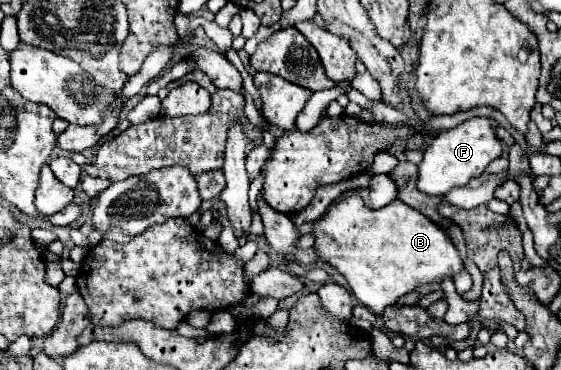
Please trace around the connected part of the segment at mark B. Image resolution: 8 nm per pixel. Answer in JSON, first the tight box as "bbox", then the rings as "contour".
{"bbox":[313,194,465,316],"contour":[[[351,194],[341,202],[335,202],[325,212],[325,216],[315,222],[313,236],[317,254],[345,276],[357,302],[363,304],[367,310],[371,310],[375,316],[383,316],[385,308],[393,306],[399,296],[409,294],[425,284],[441,284],[443,278],[447,276],[453,278],[455,274],[465,270],[459,250],[449,238],[449,232],[443,226],[429,220],[419,210],[403,204],[401,200],[393,200],[389,206],[381,210],[369,210],[361,200],[361,196]]]}

